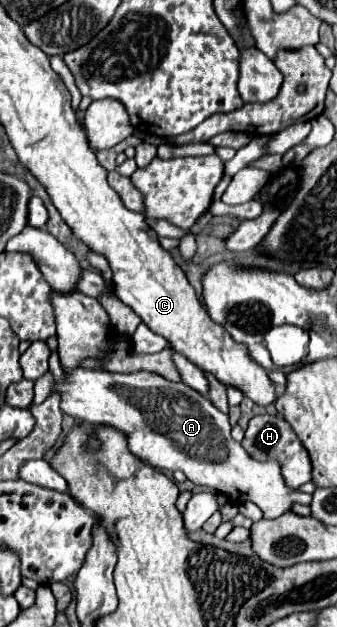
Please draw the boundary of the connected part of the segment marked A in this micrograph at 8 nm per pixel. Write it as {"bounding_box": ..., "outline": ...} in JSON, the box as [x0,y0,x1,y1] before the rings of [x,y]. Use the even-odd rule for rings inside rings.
{"bounding_box":[49,351,311,519],"outline":[[[56,351],[51,352],[49,372],[55,375],[53,391],[61,395],[63,413],[85,419],[91,425],[121,429],[129,441],[129,451],[155,469],[179,469],[195,485],[211,487],[227,495],[233,505],[251,501],[263,511],[265,519],[275,519],[291,511],[293,503],[311,503],[309,493],[287,489],[277,461],[257,461],[249,457],[241,443],[231,437],[229,417],[185,383],[171,383],[147,371],[119,375],[93,369],[75,369],[69,379],[65,379]]]}

